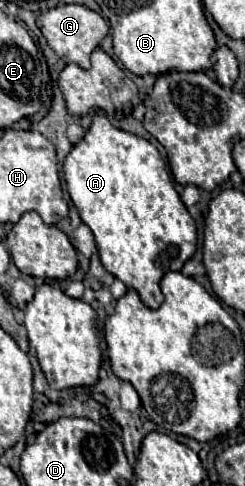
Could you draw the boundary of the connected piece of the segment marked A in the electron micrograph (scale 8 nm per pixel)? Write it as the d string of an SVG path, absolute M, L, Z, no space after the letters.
M96 114L86 136L72 146L62 170L70 198L78 208L82 222L96 238L102 266L128 288L134 288L148 308L156 310L164 300L164 296L158 294L162 276L166 272L180 272L196 250L196 224L174 190L156 146L136 134L114 128L106 116Z

